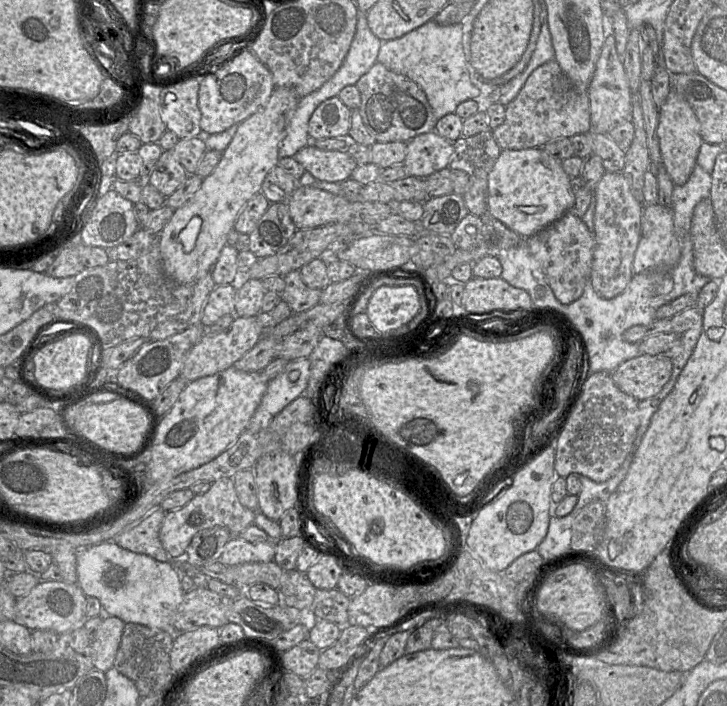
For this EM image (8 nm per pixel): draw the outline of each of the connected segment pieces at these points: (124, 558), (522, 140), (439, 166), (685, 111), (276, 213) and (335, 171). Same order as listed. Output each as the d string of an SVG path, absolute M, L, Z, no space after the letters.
M104 541L77 551L77 583L86 597L100 600L106 615L120 618L124 623L136 623L163 631L173 631L176 611L185 592L180 572L173 561L161 562L148 555L134 553L120 547L115 541Z
M553 59L536 68L524 86L506 106L504 122L492 130L502 150L523 150L541 147L558 138L570 138L591 130L589 97L578 88Z
M435 131L414 137L407 143L407 153L403 162L406 176L425 179L448 167L453 152L453 143Z
M672 87L665 103L659 108L657 133L662 166L674 185L684 185L697 164L697 156L703 140L700 135L700 123L693 109L686 99Z
M287 202L270 203L249 233L249 250L258 259L273 255L286 245L296 230Z
M310 142L293 156L317 180L338 182L351 178L358 166L347 151L323 150Z

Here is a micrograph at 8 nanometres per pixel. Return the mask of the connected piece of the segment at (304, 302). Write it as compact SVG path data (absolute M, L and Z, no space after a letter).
M299 270L291 271L284 279L285 289L281 299L290 306L293 314L305 312L320 303L322 290L309 288L303 282Z

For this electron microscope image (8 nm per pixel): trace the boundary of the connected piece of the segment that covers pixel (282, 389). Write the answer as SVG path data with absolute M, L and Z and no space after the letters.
M309 358L295 359L268 382L262 401L251 418L248 430L260 431L267 428L271 420L287 405L305 394L310 376Z

